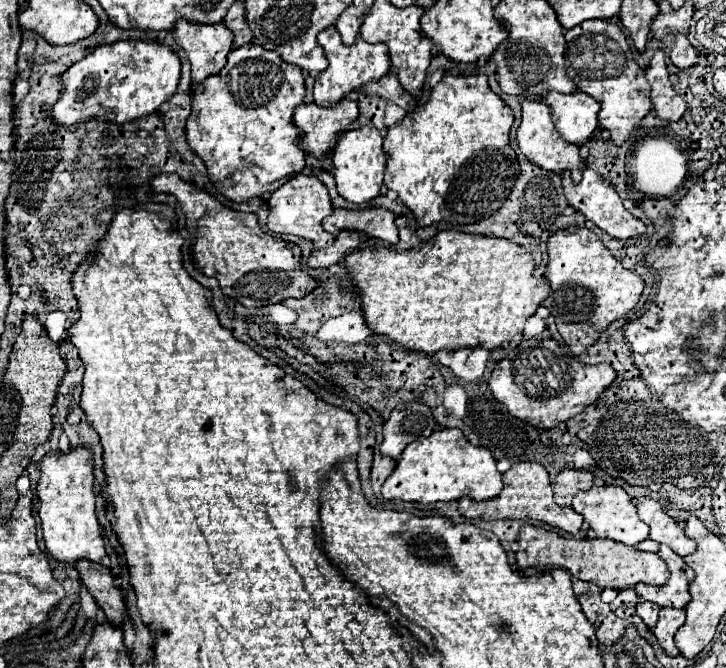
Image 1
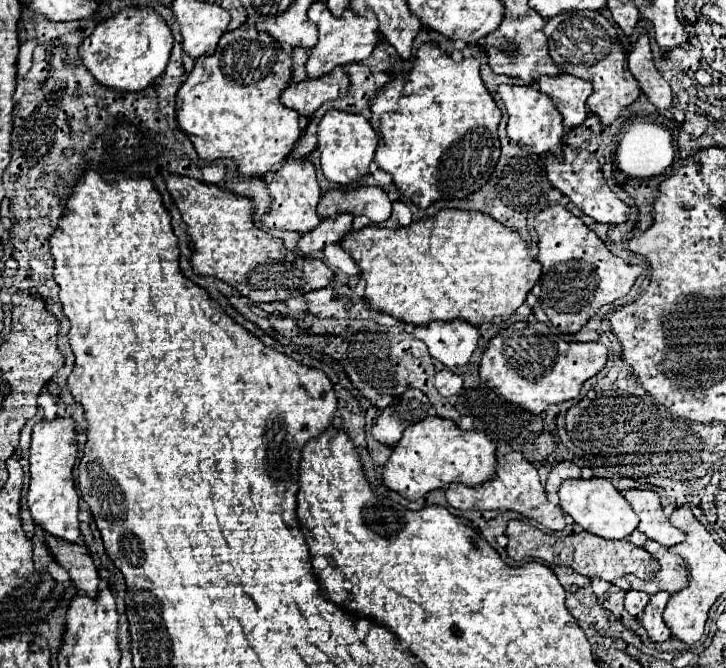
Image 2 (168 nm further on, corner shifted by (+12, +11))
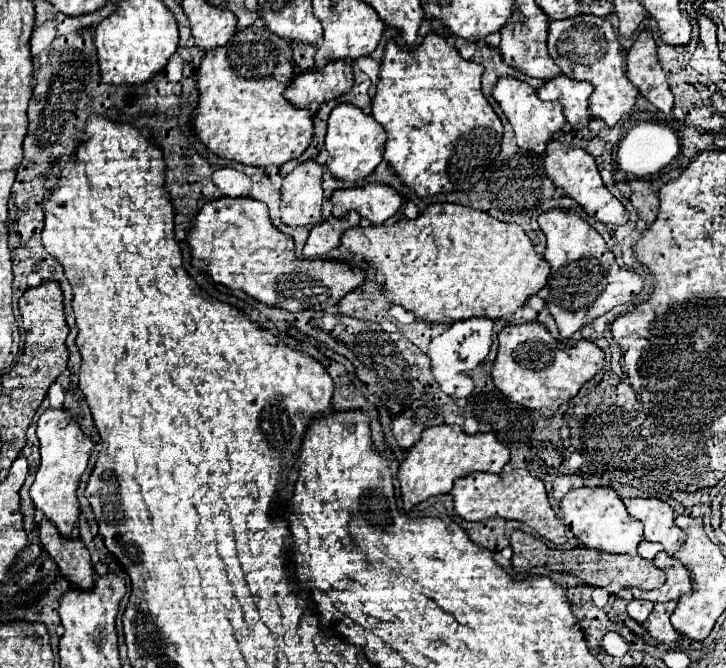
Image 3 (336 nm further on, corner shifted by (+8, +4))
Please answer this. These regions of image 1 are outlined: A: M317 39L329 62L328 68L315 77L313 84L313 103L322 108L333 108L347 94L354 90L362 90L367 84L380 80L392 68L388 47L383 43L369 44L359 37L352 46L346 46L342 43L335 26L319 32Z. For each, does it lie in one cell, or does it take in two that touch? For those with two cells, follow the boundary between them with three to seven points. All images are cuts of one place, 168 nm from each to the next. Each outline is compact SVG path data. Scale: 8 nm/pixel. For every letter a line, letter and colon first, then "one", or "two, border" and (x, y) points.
A: one

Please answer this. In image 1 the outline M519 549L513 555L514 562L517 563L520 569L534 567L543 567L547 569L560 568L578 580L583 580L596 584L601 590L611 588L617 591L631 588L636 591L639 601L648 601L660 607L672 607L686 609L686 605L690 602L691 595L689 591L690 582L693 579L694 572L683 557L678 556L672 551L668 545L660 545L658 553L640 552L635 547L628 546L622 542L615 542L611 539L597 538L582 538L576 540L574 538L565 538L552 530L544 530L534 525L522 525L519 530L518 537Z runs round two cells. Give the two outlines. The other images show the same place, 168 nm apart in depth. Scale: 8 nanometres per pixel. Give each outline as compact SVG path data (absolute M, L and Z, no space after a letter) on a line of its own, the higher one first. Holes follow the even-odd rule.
M522 525L518 537L519 549L513 555L514 562L520 569L543 567L547 569L560 568L578 580L596 584L601 590L611 588L617 591L634 587L643 583L653 586L666 584L669 571L657 553L640 552L635 547L611 539L565 538L552 530L544 530L534 525Z
M660 545L657 554L666 563L669 571L668 580L663 586L635 584L633 589L639 601L652 602L660 607L686 609L691 599L689 585L694 576L692 568L668 545Z

